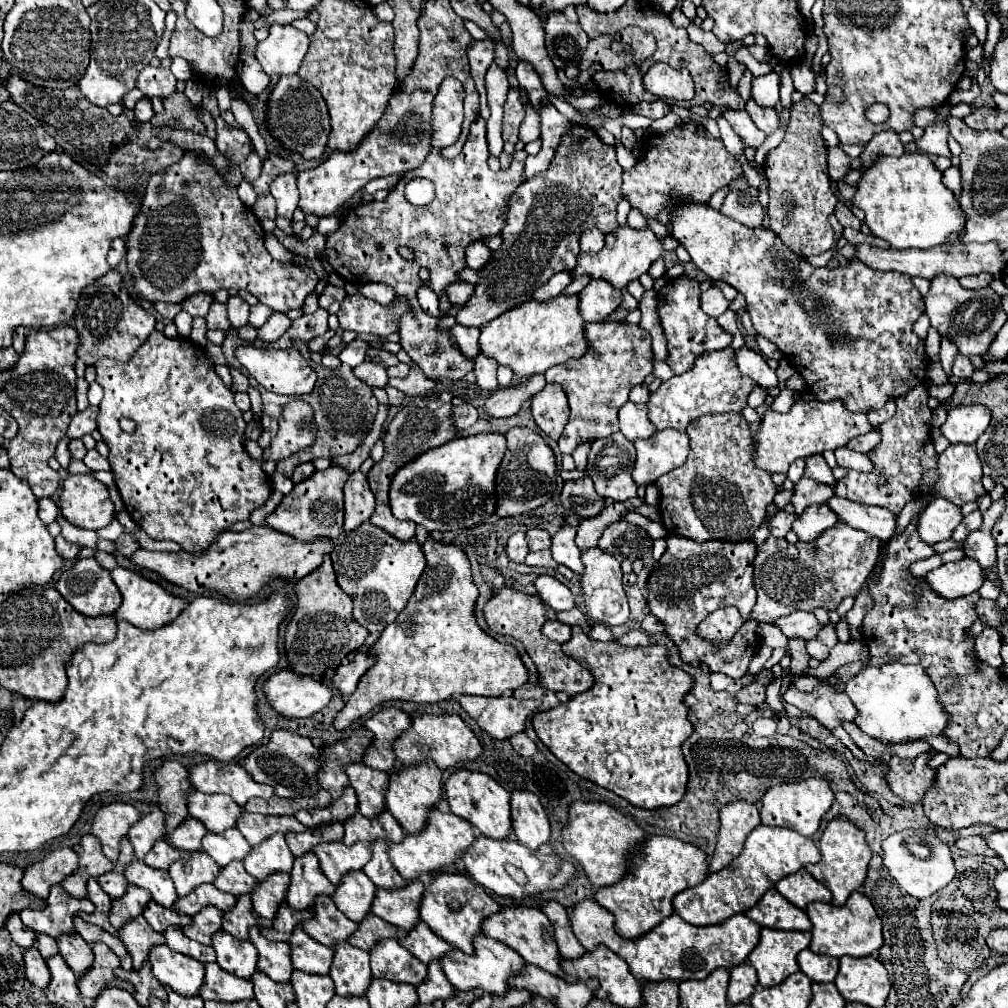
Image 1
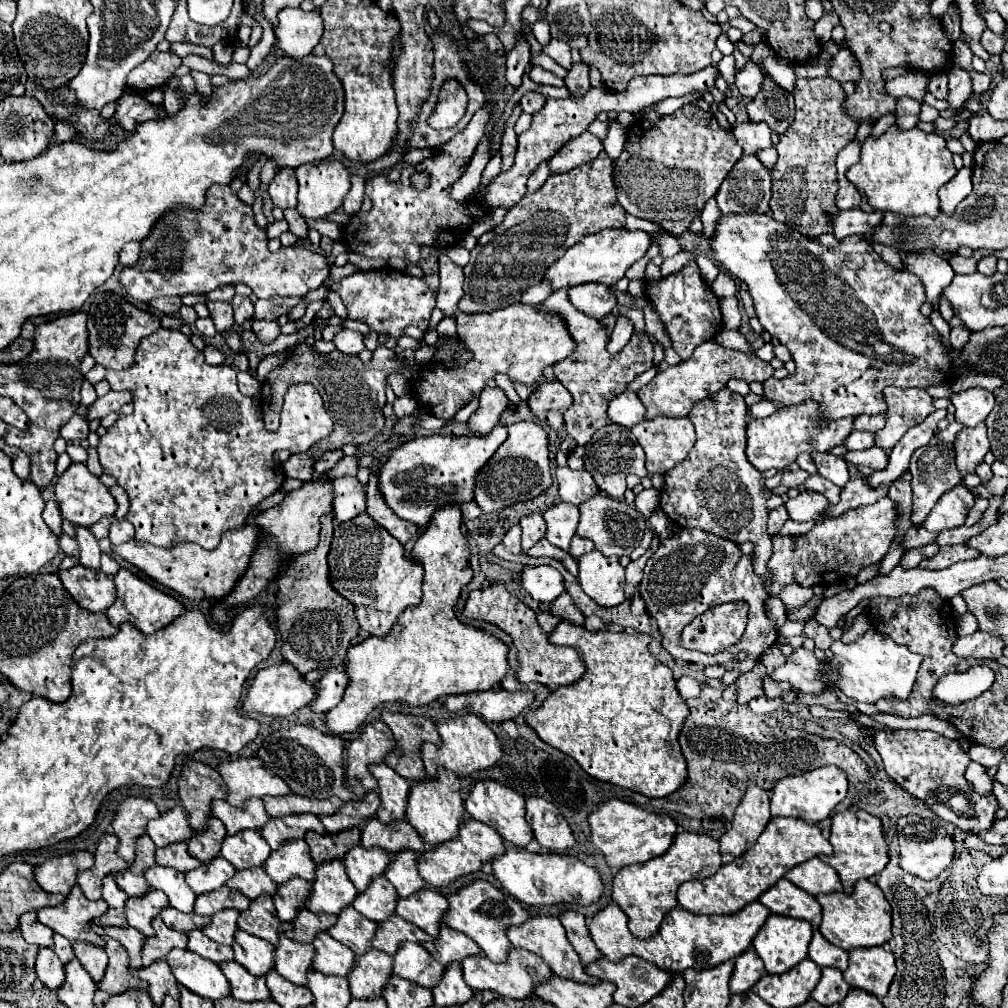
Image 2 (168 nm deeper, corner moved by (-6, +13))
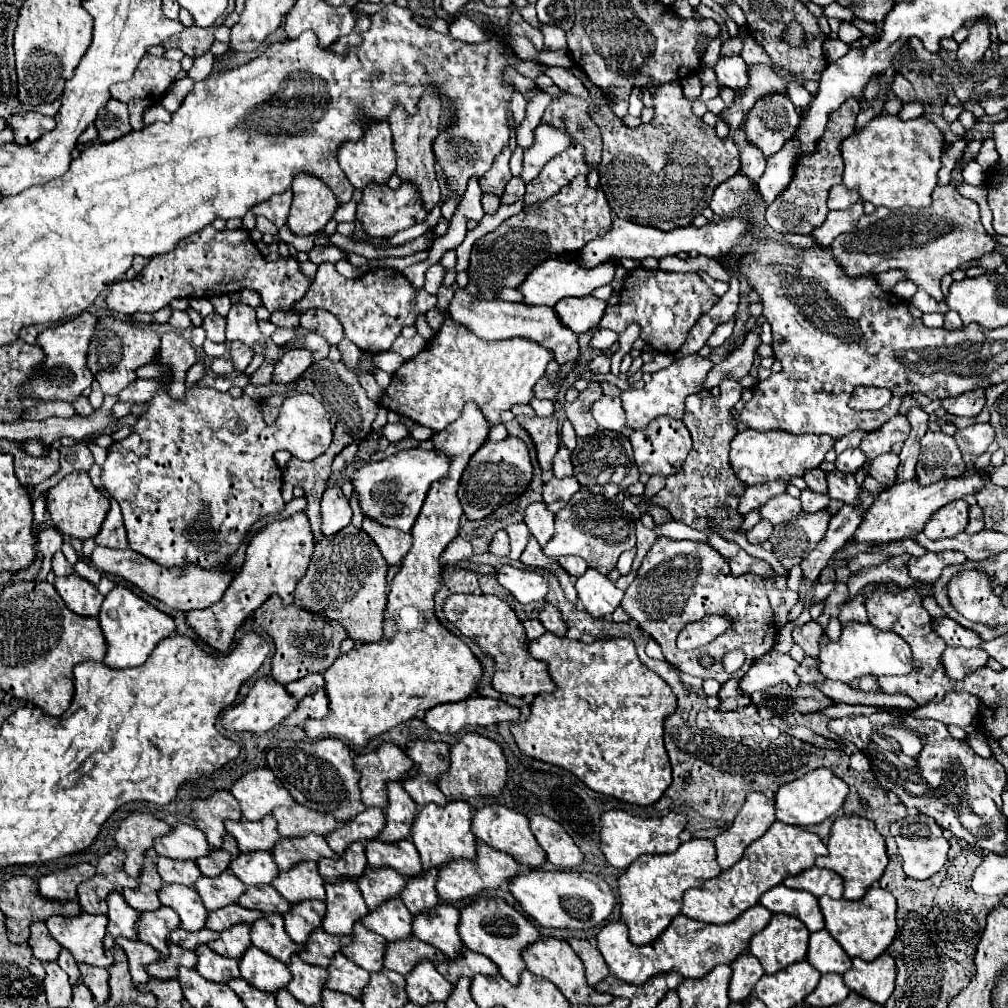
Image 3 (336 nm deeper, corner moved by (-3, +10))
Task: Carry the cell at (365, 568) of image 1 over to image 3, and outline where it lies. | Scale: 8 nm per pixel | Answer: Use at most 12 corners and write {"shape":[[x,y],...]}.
{"shape":[[347,525],[315,543],[295,605],[383,637],[387,563]]}

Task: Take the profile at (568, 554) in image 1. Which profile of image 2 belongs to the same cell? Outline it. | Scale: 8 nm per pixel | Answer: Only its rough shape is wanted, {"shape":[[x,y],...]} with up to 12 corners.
{"shape":[[560,502],[542,516],[546,540],[568,552],[578,506]]}

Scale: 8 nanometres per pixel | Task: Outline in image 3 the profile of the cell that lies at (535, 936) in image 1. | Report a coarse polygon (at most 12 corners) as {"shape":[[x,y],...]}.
{"shape":[[543,937],[525,949],[533,975],[571,1005],[609,1005],[589,987],[567,941]]}

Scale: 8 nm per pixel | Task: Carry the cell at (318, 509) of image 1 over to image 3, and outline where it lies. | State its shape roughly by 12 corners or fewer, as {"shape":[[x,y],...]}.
{"shape":[[305,513],[267,525],[223,599],[187,625],[225,655],[271,595],[293,587],[315,547]]}

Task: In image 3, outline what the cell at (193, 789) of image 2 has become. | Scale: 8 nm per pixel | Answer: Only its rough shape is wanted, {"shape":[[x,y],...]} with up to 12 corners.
{"shape":[[229,791],[197,799],[197,827],[209,845],[223,847],[225,821],[241,819]]}

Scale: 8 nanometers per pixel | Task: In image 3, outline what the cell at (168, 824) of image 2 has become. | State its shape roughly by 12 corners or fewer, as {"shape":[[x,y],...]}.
{"shape":[[177,825],[157,839],[157,855],[197,861],[213,851],[201,829]]}

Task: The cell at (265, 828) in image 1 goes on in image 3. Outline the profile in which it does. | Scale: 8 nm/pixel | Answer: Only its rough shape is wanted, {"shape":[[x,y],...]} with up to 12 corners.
{"shape":[[321,835],[281,839],[273,859],[281,871],[301,861],[339,859]]}

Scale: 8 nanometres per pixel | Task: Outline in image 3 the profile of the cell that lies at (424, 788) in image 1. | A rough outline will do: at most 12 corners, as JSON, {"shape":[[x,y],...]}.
{"shape":[[465,801],[423,807],[411,827],[423,871],[477,857]]}

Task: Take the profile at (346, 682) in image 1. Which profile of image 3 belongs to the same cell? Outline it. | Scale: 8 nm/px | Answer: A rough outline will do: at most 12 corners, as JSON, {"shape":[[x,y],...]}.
{"shape":[[325,691],[303,697],[283,727],[301,727],[329,711]]}

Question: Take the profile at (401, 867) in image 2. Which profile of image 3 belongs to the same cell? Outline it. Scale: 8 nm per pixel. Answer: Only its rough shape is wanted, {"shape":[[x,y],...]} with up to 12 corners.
{"shape":[[437,869],[407,879],[401,893],[411,915],[439,905]]}

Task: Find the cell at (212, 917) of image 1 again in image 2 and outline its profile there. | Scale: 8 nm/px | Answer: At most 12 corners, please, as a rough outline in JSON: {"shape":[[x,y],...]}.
{"shape":[[220,910],[202,932],[218,944],[232,944],[238,910]]}

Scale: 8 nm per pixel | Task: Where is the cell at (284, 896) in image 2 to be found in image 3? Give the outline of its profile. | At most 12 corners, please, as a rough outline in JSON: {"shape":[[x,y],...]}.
{"shape":[[297,903],[285,915],[289,937],[305,945],[321,927],[325,903]]}

